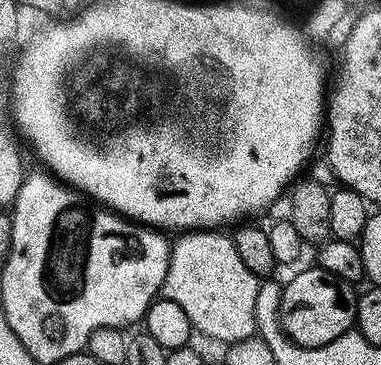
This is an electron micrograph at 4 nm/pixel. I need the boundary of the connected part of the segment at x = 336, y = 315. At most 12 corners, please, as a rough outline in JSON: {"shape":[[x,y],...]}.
{"shape":[[326,269],[281,290],[281,329],[303,349],[354,328],[354,286]]}

